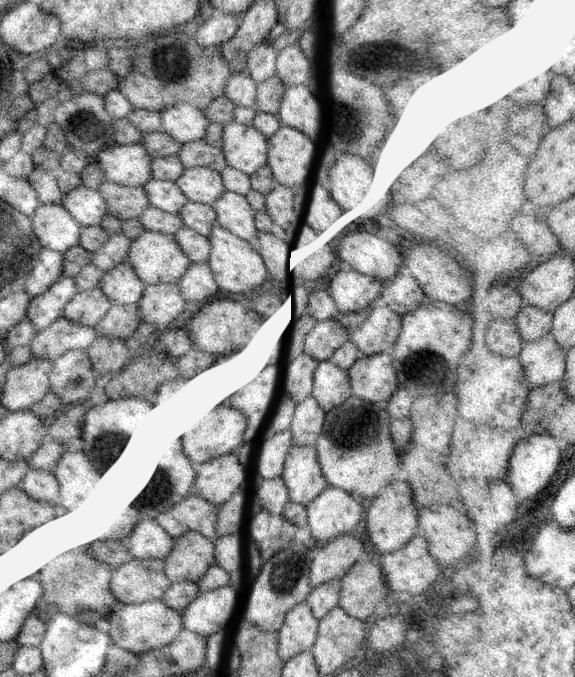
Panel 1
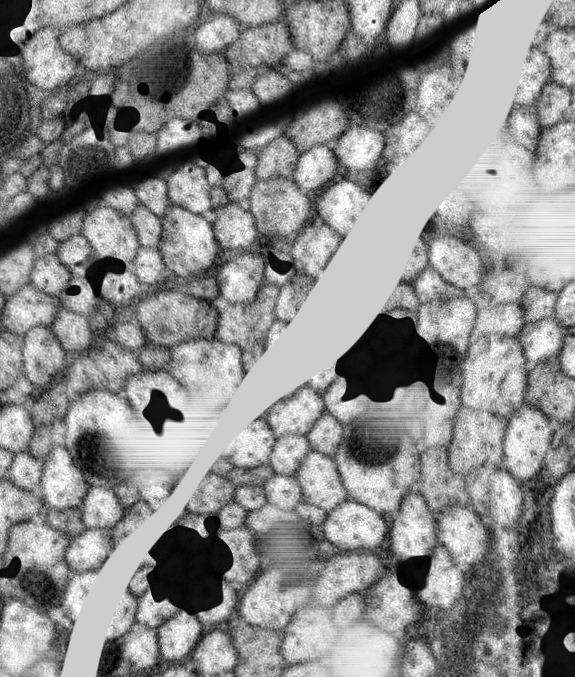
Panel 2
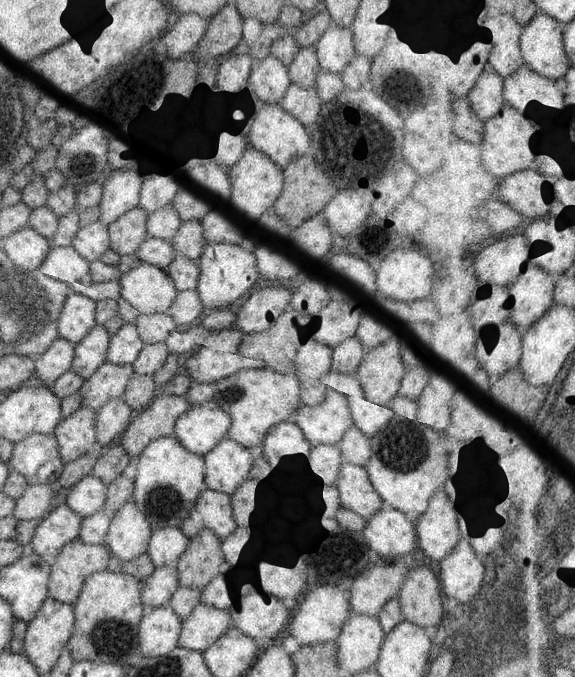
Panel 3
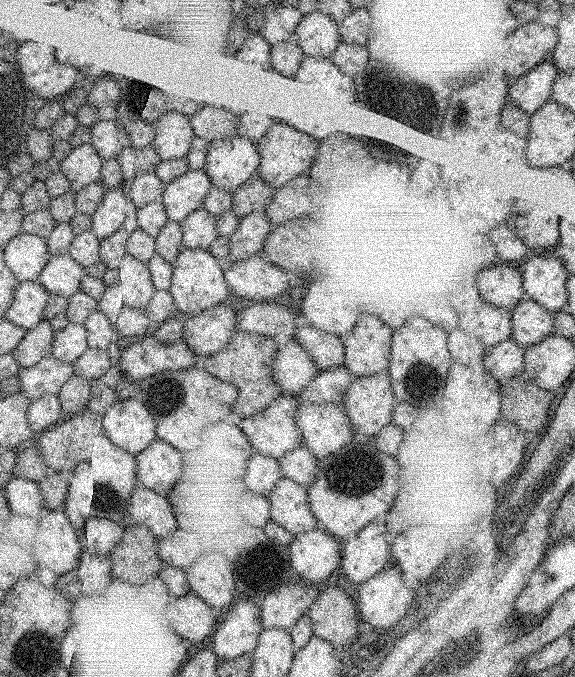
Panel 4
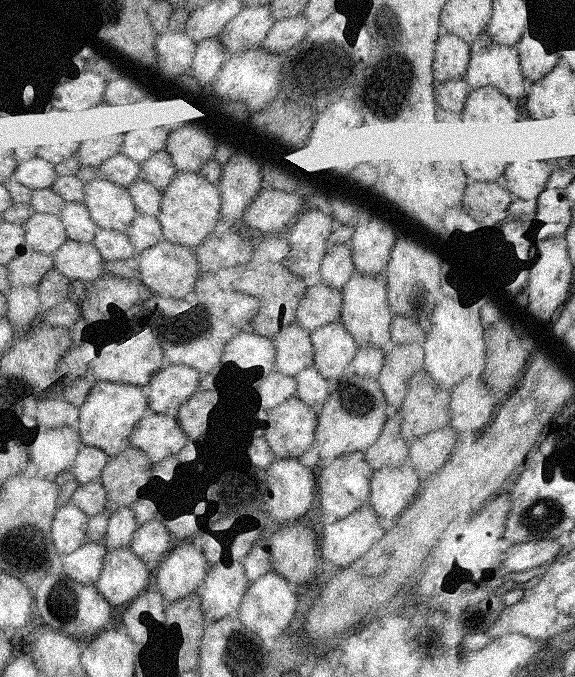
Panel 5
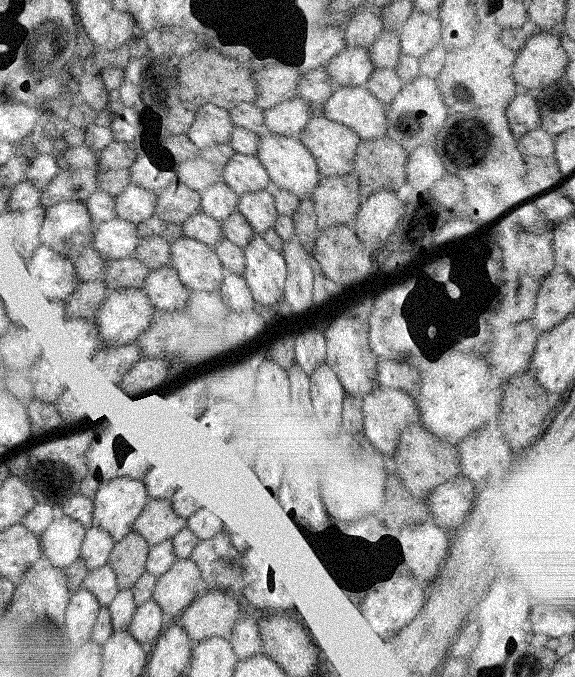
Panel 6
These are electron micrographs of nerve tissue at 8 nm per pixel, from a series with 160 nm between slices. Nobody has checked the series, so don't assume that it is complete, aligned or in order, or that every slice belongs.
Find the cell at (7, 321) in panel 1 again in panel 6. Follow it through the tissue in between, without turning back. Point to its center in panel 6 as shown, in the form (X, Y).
(17, 350)

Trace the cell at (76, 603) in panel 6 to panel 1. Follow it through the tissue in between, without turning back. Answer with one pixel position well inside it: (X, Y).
(144, 626)

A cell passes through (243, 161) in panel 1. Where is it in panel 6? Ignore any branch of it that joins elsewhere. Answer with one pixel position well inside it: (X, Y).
(292, 170)

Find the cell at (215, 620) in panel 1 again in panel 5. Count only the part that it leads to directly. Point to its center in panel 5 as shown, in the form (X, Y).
(84, 566)

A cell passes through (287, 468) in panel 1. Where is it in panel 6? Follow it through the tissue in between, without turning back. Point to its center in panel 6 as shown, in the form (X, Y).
(300, 495)

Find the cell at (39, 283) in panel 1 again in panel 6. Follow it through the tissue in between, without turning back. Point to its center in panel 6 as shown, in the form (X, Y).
(47, 276)

